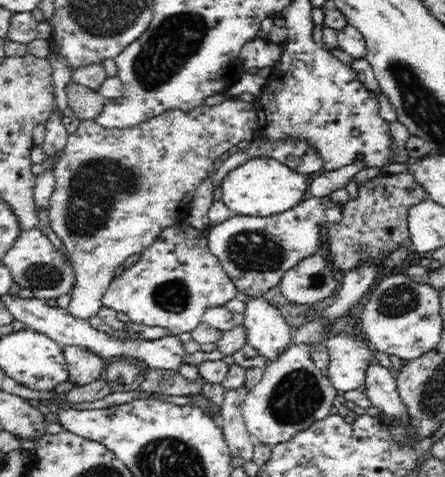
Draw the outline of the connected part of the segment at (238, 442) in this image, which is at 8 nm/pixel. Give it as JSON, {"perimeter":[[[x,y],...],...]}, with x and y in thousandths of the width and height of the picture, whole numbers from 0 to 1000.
{"perimeter":[[[555,811],[537,818],[506,818],[501,851],[497,853],[499,887],[506,927],[515,935],[519,958],[546,958],[566,962],[573,922],[553,904],[544,881],[544,845],[555,830]]]}

